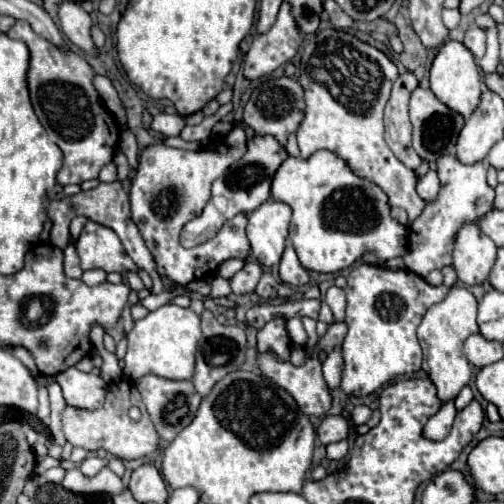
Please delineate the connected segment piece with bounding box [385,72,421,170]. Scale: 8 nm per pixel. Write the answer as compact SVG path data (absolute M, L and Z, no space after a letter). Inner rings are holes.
M411 72L399 74L393 84L391 98L385 106L385 142L391 152L411 170L421 166L421 158L411 146L411 122L409 122L409 96L417 88L417 78Z

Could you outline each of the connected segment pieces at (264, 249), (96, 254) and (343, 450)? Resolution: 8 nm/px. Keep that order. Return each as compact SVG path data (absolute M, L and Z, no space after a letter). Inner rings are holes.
M273 198L249 214L247 236L251 242L251 252L261 266L269 268L279 264L289 234L289 220L291 208Z
M87 220L75 248L81 258L83 270L101 268L105 272L119 272L119 274L125 274L127 270L137 272L137 266L127 256L119 236L111 228L105 228L97 222Z
M341 440L341 442L333 442L327 446L327 458L329 460L339 460L347 454L347 440Z

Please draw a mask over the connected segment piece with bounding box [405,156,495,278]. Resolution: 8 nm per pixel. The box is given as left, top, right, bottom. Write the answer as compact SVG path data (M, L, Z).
M441 156L437 160L437 174L441 180L439 198L425 206L425 212L409 226L409 252L405 254L405 266L425 278L431 270L451 264L453 236L467 222L475 222L493 208L495 190L487 184L483 162L463 164L455 156Z

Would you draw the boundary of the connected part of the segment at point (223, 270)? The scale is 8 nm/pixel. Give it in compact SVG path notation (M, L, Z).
M231 258L231 260L225 260L225 264L221 264L219 268L219 276L223 278L231 278L235 272L239 272L243 268L243 260L241 258Z

